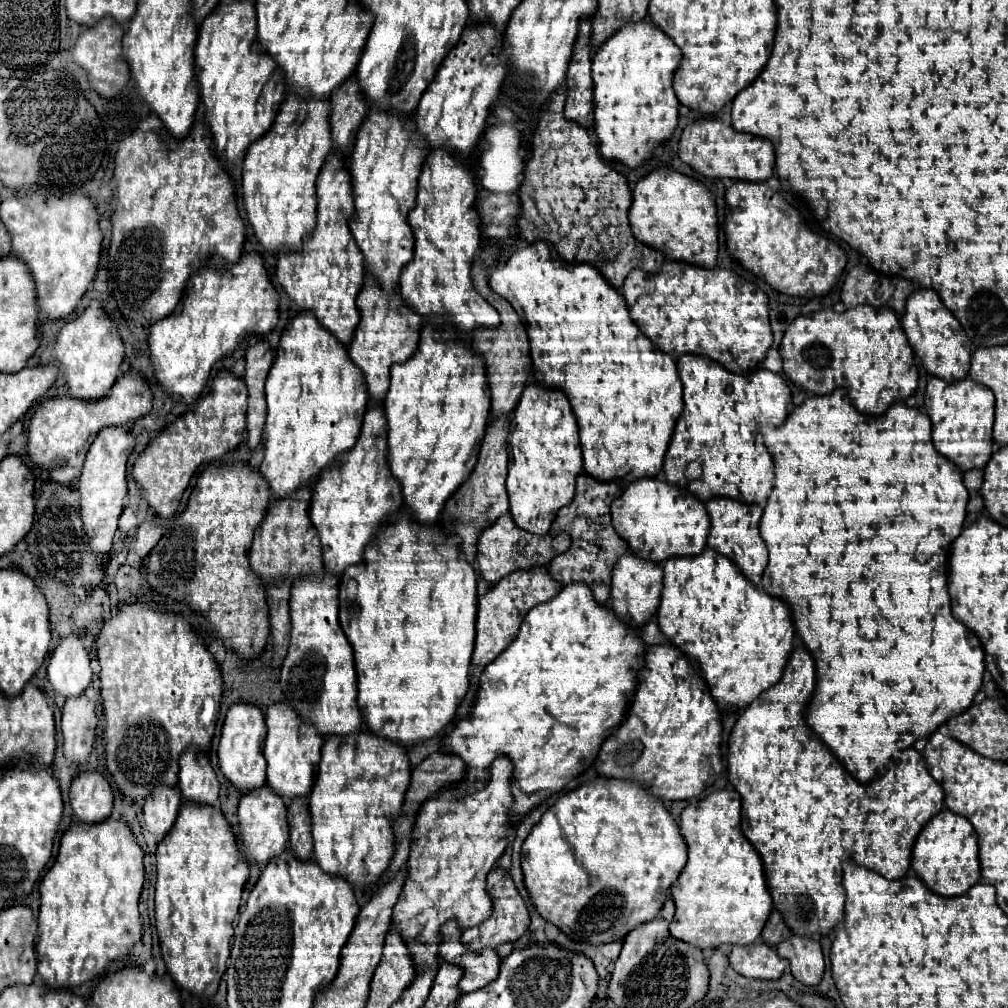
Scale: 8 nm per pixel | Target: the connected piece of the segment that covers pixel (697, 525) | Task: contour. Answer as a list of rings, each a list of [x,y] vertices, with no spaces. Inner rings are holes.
[[[641,477],[627,485],[621,497],[611,505],[613,527],[629,543],[635,555],[647,561],[663,561],[675,555],[697,555],[709,533],[705,503],[693,493],[681,493],[679,487],[657,477]]]

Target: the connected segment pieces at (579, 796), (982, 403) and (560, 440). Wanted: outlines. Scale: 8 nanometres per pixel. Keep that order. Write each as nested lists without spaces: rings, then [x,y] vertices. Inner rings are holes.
[[[595,777],[589,779],[587,783],[583,783],[581,787],[561,795],[539,819],[537,825],[533,825],[529,837],[523,843],[521,849],[521,867],[523,867],[523,877],[525,877],[525,887],[531,893],[533,905],[537,907],[537,911],[541,913],[543,919],[551,921],[553,925],[557,925],[561,931],[569,931],[569,937],[573,941],[583,941],[583,943],[591,943],[591,945],[601,945],[601,943],[609,943],[609,941],[619,941],[623,939],[629,931],[633,931],[637,925],[651,921],[659,909],[663,907],[665,895],[671,887],[671,883],[679,877],[681,869],[687,863],[687,843],[679,831],[677,821],[671,817],[669,809],[665,807],[665,803],[661,799],[657,799],[655,795],[651,795],[649,787],[645,787],[639,781],[629,781],[629,779],[613,779],[613,777]]]
[[[931,377],[925,389],[925,409],[933,423],[935,449],[953,461],[961,471],[983,469],[993,453],[993,393],[991,389],[975,383],[971,377],[959,381],[943,381]]]
[[[529,383],[523,389],[521,401],[513,411],[509,429],[509,513],[521,529],[531,533],[547,533],[553,517],[563,505],[569,505],[575,495],[575,479],[583,469],[579,425],[561,389]]]

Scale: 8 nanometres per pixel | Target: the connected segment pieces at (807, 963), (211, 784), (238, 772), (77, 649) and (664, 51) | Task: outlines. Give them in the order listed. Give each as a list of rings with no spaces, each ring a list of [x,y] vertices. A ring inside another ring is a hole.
[[[793,935],[777,945],[779,957],[791,963],[791,973],[805,985],[817,985],[825,971],[821,945],[817,939]]]
[[[187,749],[179,757],[179,791],[183,801],[199,805],[217,805],[219,801],[219,781],[209,765],[205,753]]]
[[[237,703],[227,711],[223,733],[217,749],[219,769],[221,773],[237,787],[239,793],[249,793],[265,785],[265,757],[263,757],[263,743],[265,743],[265,719],[261,709]]]
[[[77,635],[65,637],[51,653],[47,665],[47,679],[57,699],[79,697],[91,683],[89,653]]]
[[[649,19],[625,25],[597,47],[593,55],[593,113],[599,151],[607,161],[615,159],[637,167],[651,157],[655,145],[673,135],[679,117],[673,73],[681,59],[681,49]]]

